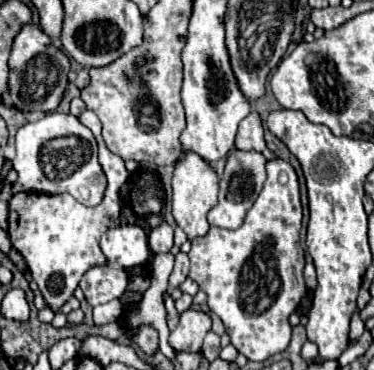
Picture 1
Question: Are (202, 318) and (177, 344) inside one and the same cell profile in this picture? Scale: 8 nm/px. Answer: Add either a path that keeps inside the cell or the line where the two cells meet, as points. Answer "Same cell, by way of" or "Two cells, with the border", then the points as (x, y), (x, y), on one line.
Same cell, by way of (187, 332)

